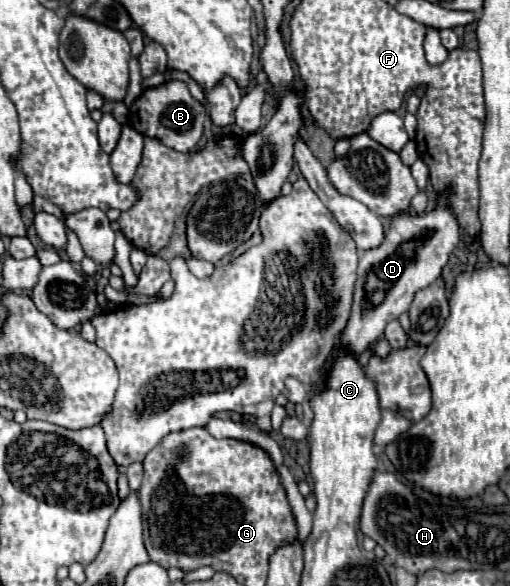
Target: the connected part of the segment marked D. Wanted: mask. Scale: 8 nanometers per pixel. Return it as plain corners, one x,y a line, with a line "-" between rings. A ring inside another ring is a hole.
437,197
437,209
427,215
399,213
391,219
391,229
385,235
385,243
377,251
365,251
359,257
357,283
353,295
353,309
347,327
341,333
339,345
359,357
365,349
375,345
383,335
389,321
399,319
417,291
429,287
441,277
449,253
457,247
459,233
457,217
447,209
445,197

